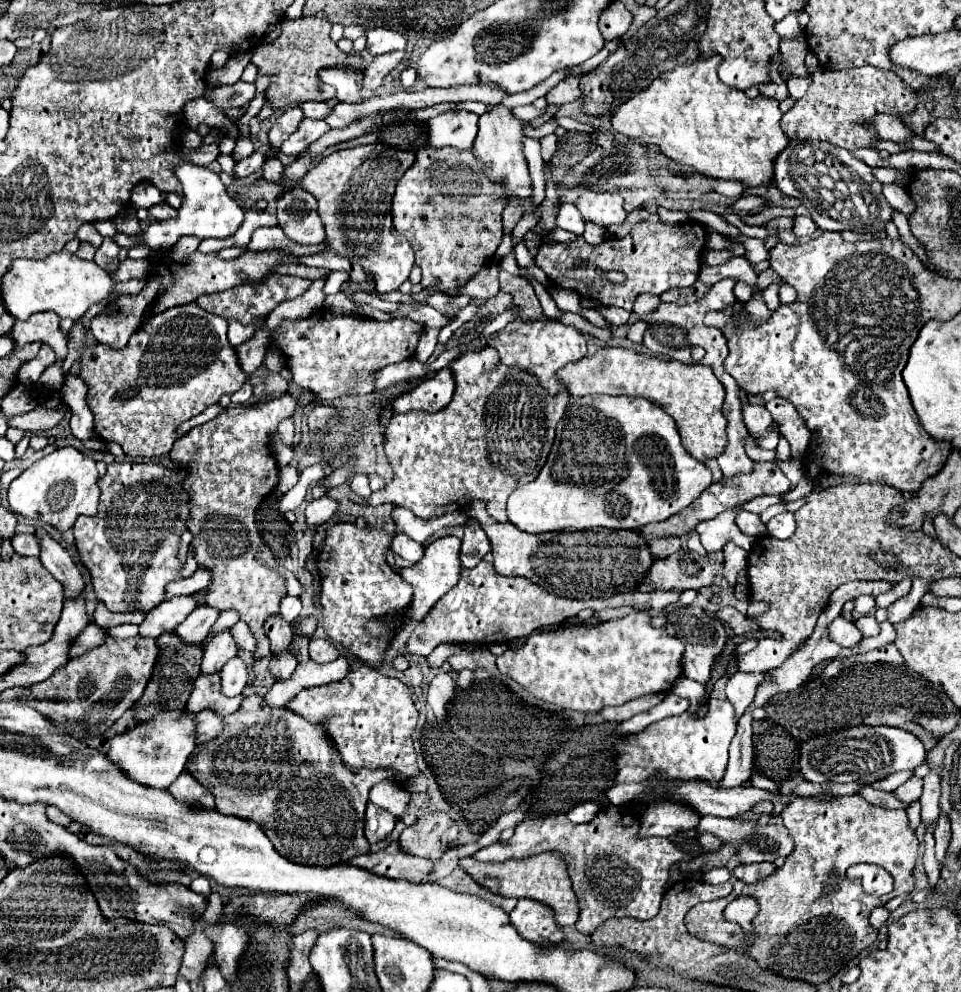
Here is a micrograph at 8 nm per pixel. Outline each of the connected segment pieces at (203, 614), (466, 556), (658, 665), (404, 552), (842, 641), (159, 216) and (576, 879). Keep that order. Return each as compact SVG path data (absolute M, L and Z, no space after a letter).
M199 605L197 609L193 609L193 613L189 613L189 617L181 625L175 627L175 635L181 639L183 645L199 645L207 637L217 617L219 617L217 609Z
M467 521L463 525L465 537L461 545L461 569L475 567L487 553L489 553L489 539L485 537L485 531L477 525L477 521Z
M631 611L621 619L603 621L599 625L581 623L555 631L537 631L523 647L509 649L497 657L497 669L517 681L525 691L529 691L529 695L539 697L545 703L591 715L609 705L625 705L643 695L671 689L683 675L683 649L685 645L679 639L667 635L665 629L651 625L651 615L647 611Z
M397 535L393 539L393 545L391 545L391 551L411 563L417 563L421 559L421 553L423 553L423 545L421 543L415 543L413 539L409 539L407 535Z
M837 617L831 625L829 625L829 635L833 637L835 643L839 643L841 647L857 647L859 641L861 641L861 633L857 631L857 627L843 619L843 617Z
M161 203L161 205L153 205L153 209L149 209L149 213L157 219L157 221L167 221L177 217L177 211L169 205L169 203Z
M610 805L607 809L602 809L596 817L583 824L573 824L565 815L561 817L541 817L537 821L521 821L515 827L515 835L507 841L507 843L493 843L489 847L479 849L473 857L477 861L485 861L485 863L503 863L509 859L527 859L533 857L535 853L543 853L543 851L555 851L563 857L571 883L573 883L573 891L579 903L579 919L575 923L577 931L581 931L583 935L591 935L603 921L613 919L613 917L635 917L635 919L653 919L659 911L659 903L663 897L663 887L669 879L669 869L673 863L679 861L691 861L693 855L689 855L687 851L679 849L677 845L671 843L671 839L665 837L639 837L639 819L620 807Z

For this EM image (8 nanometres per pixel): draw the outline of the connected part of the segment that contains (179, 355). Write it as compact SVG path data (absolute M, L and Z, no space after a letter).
M197 303L151 315L123 349L113 349L103 343L85 347L79 377L87 385L87 405L95 417L97 437L107 443L119 443L129 457L167 455L175 443L177 425L215 405L221 395L233 395L247 381L239 367L237 351L227 341L227 321L201 309Z

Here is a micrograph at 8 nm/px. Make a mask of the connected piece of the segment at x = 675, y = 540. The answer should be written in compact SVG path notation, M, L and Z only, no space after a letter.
M663 537L663 539L651 541L649 549L655 559L665 559L681 549L681 541L679 541L679 537Z

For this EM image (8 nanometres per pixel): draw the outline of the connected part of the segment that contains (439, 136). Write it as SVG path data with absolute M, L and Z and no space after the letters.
M465 109L445 111L437 117L427 119L429 145L437 149L439 147L471 149L477 137L477 121L479 117Z

